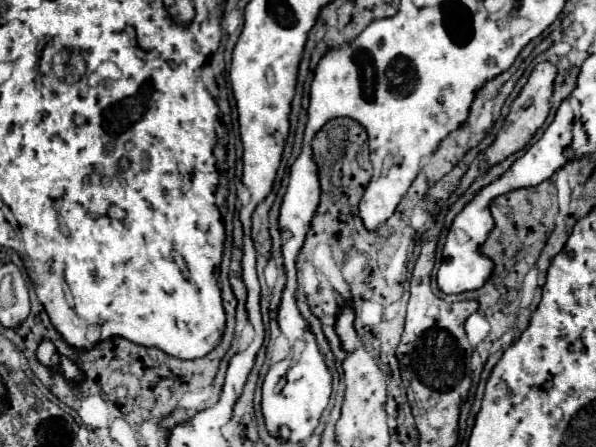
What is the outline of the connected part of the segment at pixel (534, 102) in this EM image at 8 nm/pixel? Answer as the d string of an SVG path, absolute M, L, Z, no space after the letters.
M539 62L539 64L533 68L533 72L531 72L527 84L523 86L521 94L513 100L511 112L509 112L509 116L505 118L505 124L503 124L503 128L499 130L497 140L495 140L487 150L481 152L483 156L511 156L511 154L523 150L523 148L529 144L529 140L533 138L533 134L543 126L543 122L545 122L547 116L549 116L549 98L553 96L555 78L557 78L557 68L555 68L553 64L549 64L549 62Z

